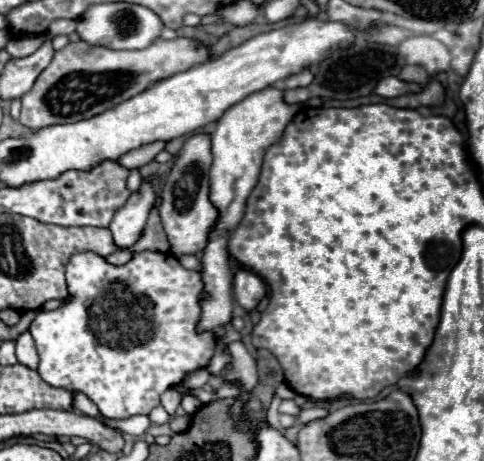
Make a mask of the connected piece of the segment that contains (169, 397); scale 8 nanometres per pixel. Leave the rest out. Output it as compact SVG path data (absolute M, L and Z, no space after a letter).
M170 388L168 392L164 392L164 396L162 396L162 406L164 406L164 410L166 410L170 416L176 412L178 404L180 404L180 398L178 398L178 392L176 392L174 388Z

